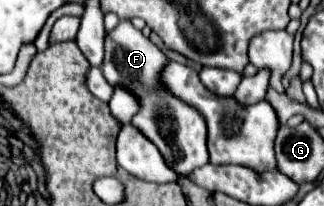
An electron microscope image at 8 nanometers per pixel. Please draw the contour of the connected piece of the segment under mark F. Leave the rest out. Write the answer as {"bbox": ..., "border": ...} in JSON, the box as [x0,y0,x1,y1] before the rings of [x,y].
{"bbox":[102,19,208,175],"border":[[[122,19],[104,41],[104,61],[102,73],[110,85],[124,85],[134,91],[140,101],[142,109],[134,115],[132,125],[136,125],[162,153],[166,165],[174,169],[178,175],[188,175],[194,169],[208,163],[208,149],[206,149],[206,123],[202,115],[192,109],[190,105],[178,101],[170,93],[166,93],[158,81],[162,67],[166,65],[166,55],[138,31],[130,19]]]}

